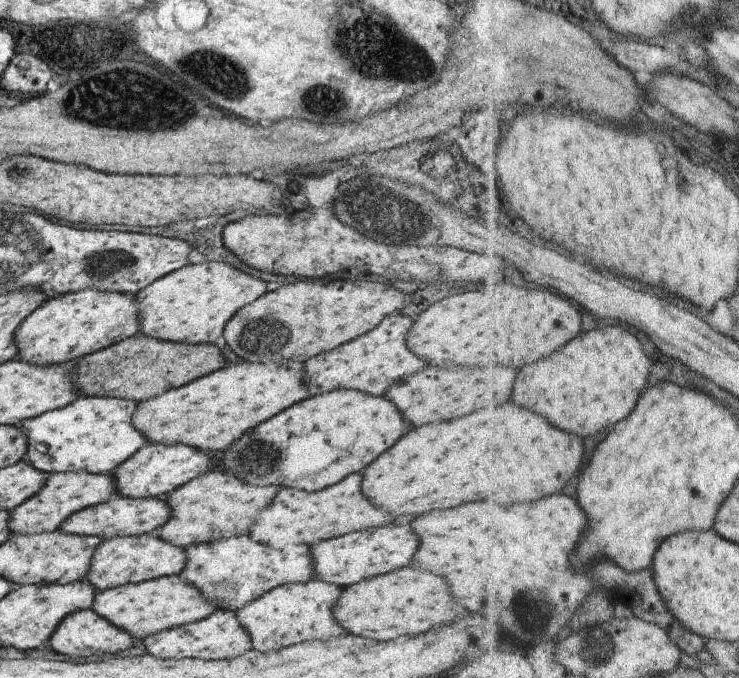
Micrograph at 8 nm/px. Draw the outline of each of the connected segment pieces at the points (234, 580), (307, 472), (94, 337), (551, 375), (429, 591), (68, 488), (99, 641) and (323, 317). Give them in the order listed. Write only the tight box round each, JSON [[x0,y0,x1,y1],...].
[[179,534,316,613],[222,389,408,492],[16,289,140,366],[514,325,650,436],[332,566,468,642],[8,472,116,535],[48,608,134,658],[221,276,410,363]]

